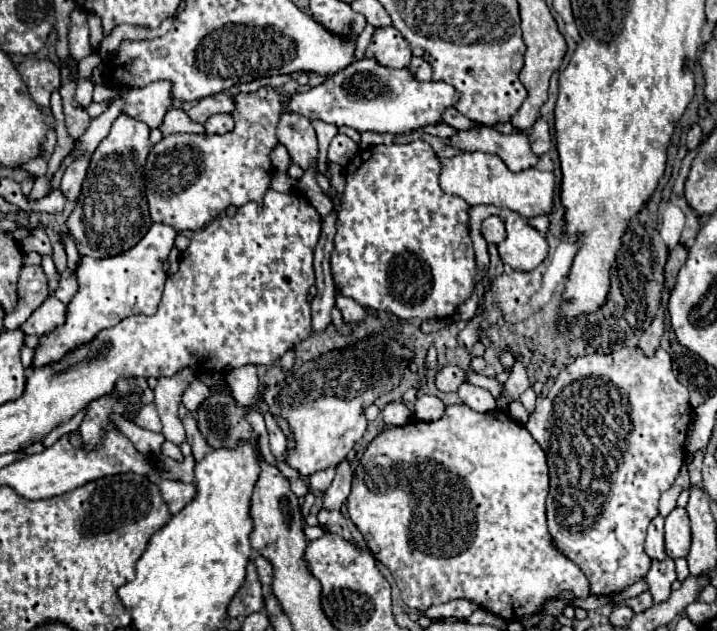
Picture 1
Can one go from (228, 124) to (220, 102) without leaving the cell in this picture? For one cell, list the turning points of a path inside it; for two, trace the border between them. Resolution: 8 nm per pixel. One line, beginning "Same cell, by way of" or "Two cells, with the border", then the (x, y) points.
Two cells, with the border (204, 124), (205, 121), (209, 120), (209, 117), (212, 117), (217, 113), (226, 113), (232, 115)

